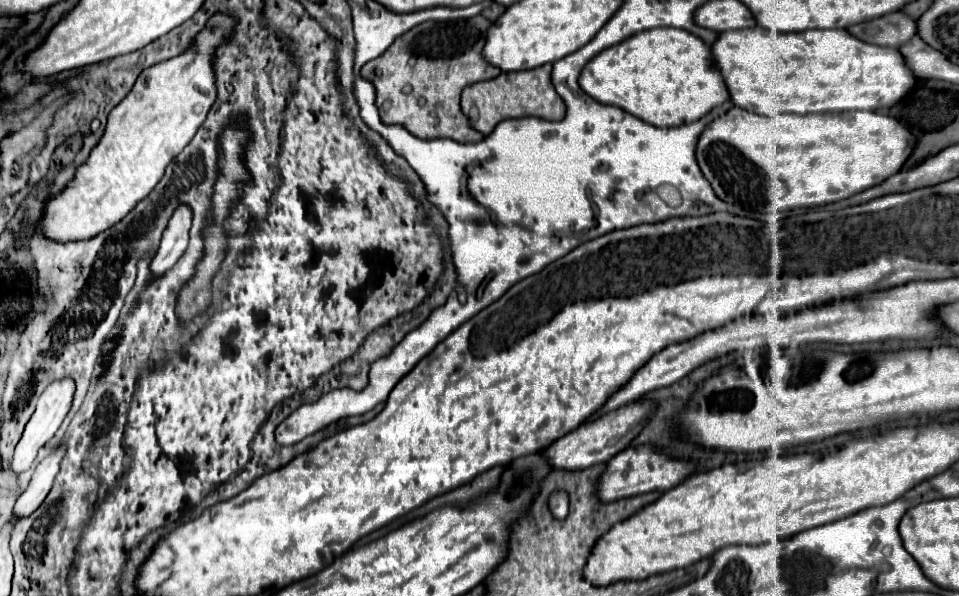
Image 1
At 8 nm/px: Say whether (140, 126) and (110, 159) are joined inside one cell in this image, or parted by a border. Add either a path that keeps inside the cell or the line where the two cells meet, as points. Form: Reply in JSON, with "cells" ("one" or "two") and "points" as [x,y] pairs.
{"cells":"one","points":[[121,139]]}

